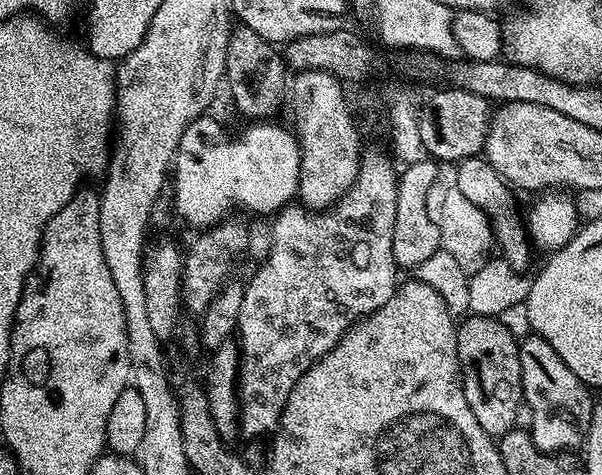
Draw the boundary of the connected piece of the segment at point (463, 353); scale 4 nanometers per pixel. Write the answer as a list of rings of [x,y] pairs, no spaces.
[[[469,314],[463,322],[456,328],[456,344],[466,405],[470,405],[478,425],[482,425],[488,435],[499,437],[514,428],[514,413],[524,402],[520,344],[517,336],[512,335],[499,318]]]

